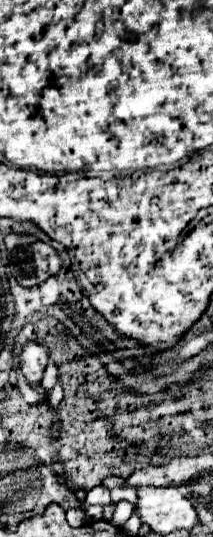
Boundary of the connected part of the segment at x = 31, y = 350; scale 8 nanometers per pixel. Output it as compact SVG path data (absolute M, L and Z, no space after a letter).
M28 343L22 351L22 375L26 377L28 385L40 385L44 377L44 369L48 365L48 353L38 343Z

